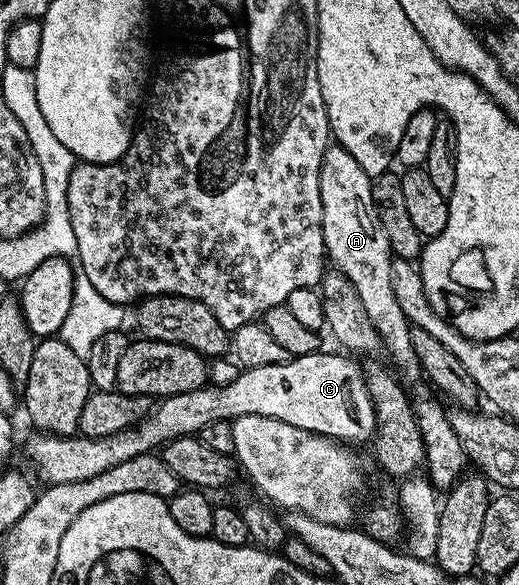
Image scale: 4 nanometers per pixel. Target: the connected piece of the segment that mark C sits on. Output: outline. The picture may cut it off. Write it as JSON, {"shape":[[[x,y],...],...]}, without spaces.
{"shape":[[[320,350],[313,354],[305,354],[304,356],[292,356],[285,362],[281,362],[277,366],[257,366],[256,368],[245,368],[240,371],[240,374],[233,382],[228,385],[213,385],[208,383],[197,390],[189,390],[189,394],[173,394],[172,396],[162,397],[152,407],[151,411],[139,421],[134,424],[132,428],[121,430],[117,434],[111,434],[109,438],[89,438],[82,434],[73,436],[49,436],[46,434],[35,434],[35,437],[27,444],[27,456],[31,459],[31,464],[35,467],[34,475],[44,481],[44,485],[50,486],[52,484],[64,484],[65,482],[81,482],[85,478],[93,478],[96,474],[101,474],[104,470],[109,470],[109,466],[117,466],[120,462],[127,462],[129,458],[137,458],[138,456],[146,456],[154,453],[156,450],[162,449],[163,445],[168,444],[171,440],[176,440],[182,436],[194,436],[201,430],[201,426],[209,426],[209,422],[221,422],[222,420],[236,420],[239,416],[264,416],[265,418],[277,418],[281,422],[289,422],[289,426],[297,426],[306,432],[315,432],[318,436],[329,436],[331,439],[338,442],[351,442],[347,440],[367,440],[370,441],[375,434],[375,411],[373,410],[373,402],[369,398],[369,390],[367,389],[367,380],[363,377],[362,367],[357,363],[354,364],[352,357],[347,354],[338,356],[335,352],[326,352]]]}

